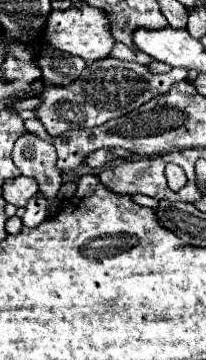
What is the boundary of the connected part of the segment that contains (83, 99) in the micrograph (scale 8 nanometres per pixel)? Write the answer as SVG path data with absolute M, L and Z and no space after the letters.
M105 58L89 64L85 72L81 72L81 80L75 80L71 88L45 88L41 92L43 104L37 108L37 118L51 136L61 136L67 130L77 128L101 126L107 120L133 112L141 104L163 94L171 84L187 80L187 72L187 68L173 68L167 74L151 74L147 66Z

